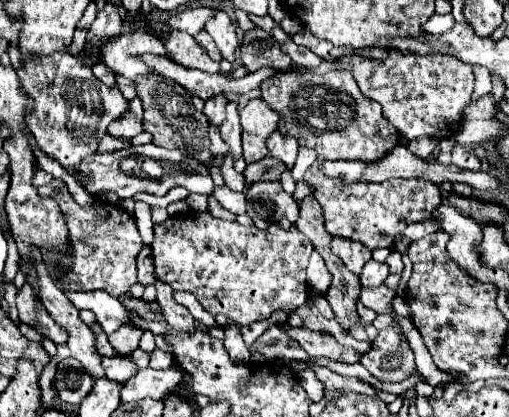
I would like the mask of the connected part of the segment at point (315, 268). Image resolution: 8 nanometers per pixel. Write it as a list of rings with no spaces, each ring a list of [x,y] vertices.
[[[317,250],[311,254],[309,266],[307,266],[307,280],[319,292],[327,292],[327,288],[329,288],[331,276],[329,276],[329,270],[325,266],[325,260],[321,258],[321,254]]]

